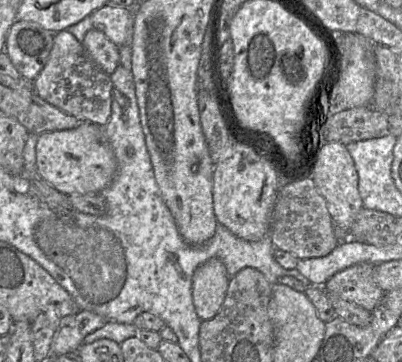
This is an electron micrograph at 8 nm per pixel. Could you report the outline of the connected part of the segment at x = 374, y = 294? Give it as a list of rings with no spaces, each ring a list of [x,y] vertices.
[[[371,263],[352,265],[334,274],[325,291],[372,311],[385,293],[374,279],[374,269]]]

